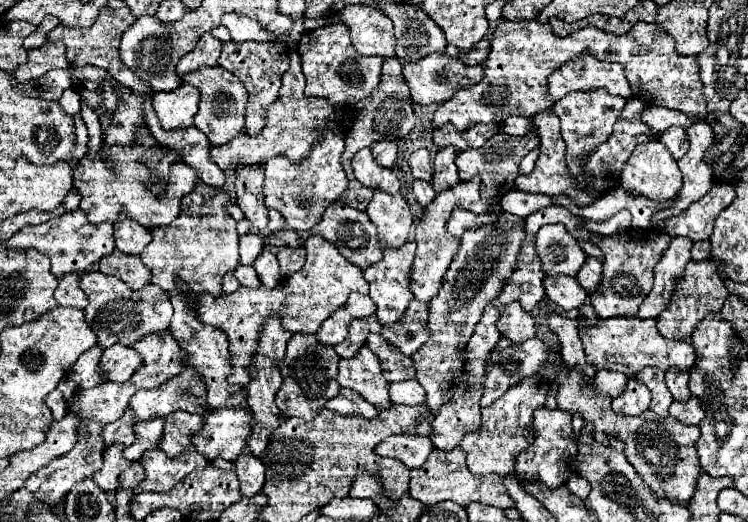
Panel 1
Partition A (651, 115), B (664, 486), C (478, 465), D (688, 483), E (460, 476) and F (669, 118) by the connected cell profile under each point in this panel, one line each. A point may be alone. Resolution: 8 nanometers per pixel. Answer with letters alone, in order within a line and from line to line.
A F
B D
C
E

